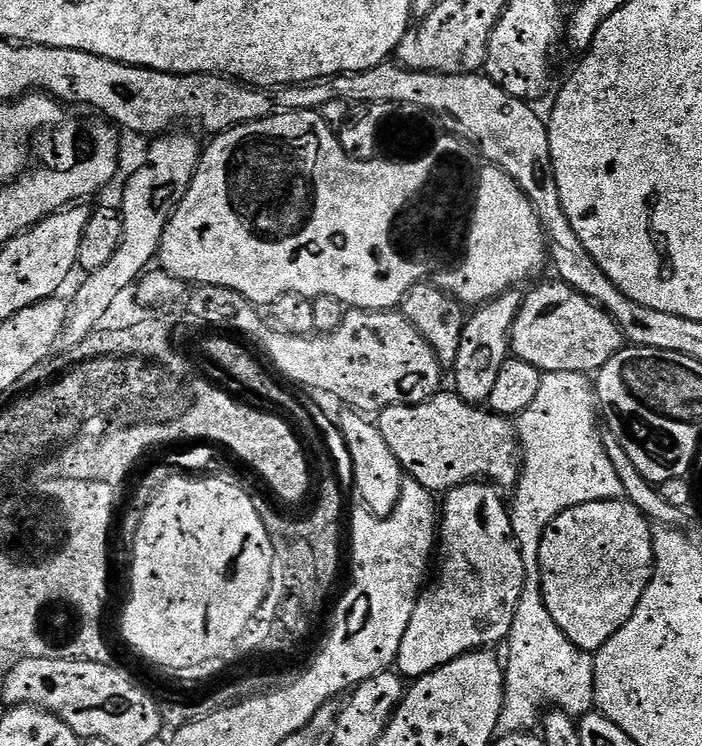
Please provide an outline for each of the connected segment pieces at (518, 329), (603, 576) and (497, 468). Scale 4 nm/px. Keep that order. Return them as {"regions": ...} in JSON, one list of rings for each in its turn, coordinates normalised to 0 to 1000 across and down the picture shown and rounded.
{"regions":[[[[788,378],[788,381],[769,381],[758,393],[751,393],[746,397],[744,410],[738,416],[738,426],[729,438],[729,465],[726,472],[734,481],[742,483],[744,485],[755,485],[755,491],[761,491],[771,501],[776,499],[829,499],[833,501],[848,501],[855,497],[858,491],[863,491],[863,485],[869,485],[869,480],[875,480],[875,475],[890,465],[890,461],[889,449],[883,446],[883,440],[862,413],[852,412],[845,402],[835,399],[829,394],[823,394],[823,389],[818,389],[812,383]]],[[[893,668],[818,678],[795,689],[795,694],[778,705],[769,733],[769,784],[775,792],[775,806],[806,855],[812,855],[812,861],[818,861],[818,866],[830,874],[848,875],[900,827],[910,812],[932,765],[929,710],[930,704],[923,693]]],[[[623,525],[605,542],[556,544],[538,554],[544,587],[550,587],[561,614],[567,614],[585,642],[607,651],[617,662],[637,662],[644,654],[658,653],[672,645],[688,645],[691,641],[714,655],[734,655],[744,626],[744,607],[734,567],[722,558],[711,558],[689,544],[665,542],[657,531],[638,525]]]]}

